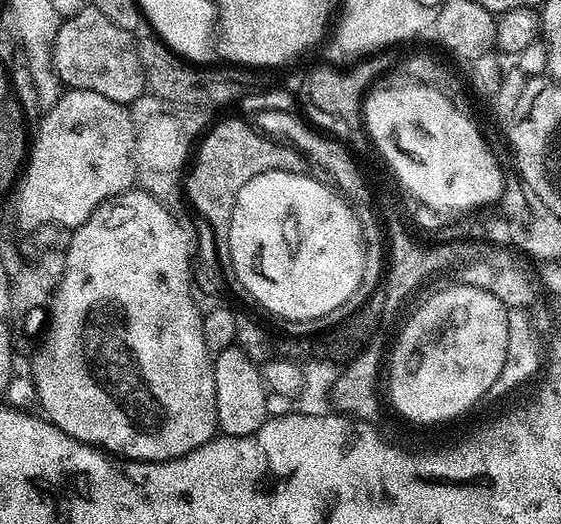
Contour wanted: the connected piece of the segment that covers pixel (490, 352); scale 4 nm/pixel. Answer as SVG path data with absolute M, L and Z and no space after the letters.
M451 283L446 290L439 291L438 294L429 294L428 297L426 297L425 301L422 302L417 310L412 314L411 317L409 317L408 321L405 324L404 329L400 334L398 334L395 344L392 346L391 349L391 357L393 353L393 362L388 362L387 365L387 373L389 369L389 401L391 404L394 405L395 408L398 409L399 412L402 413L403 416L406 417L409 421L414 421L417 425L437 425L440 423L440 421L453 421L456 419L456 417L461 417L464 415L465 412L468 411L469 408L472 407L473 404L476 403L477 400L480 399L482 396L483 398L488 394L489 388L491 387L491 383L495 383L495 379L499 379L499 371L503 371L503 363L507 359L507 319L509 318L509 314L507 312L507 308L502 302L500 302L495 295L489 293L487 290L481 290L479 287L475 286L467 286L467 285L461 285L456 283Z

